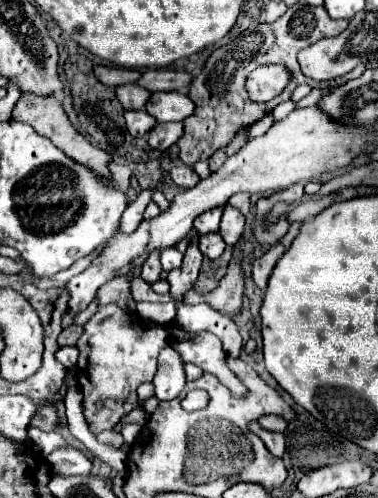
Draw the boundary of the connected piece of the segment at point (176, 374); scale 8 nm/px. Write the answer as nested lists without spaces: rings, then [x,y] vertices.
[[[169,345],[159,353],[159,369],[153,379],[153,385],[155,385],[155,397],[159,401],[169,401],[177,397],[185,387],[183,361],[179,353]]]

